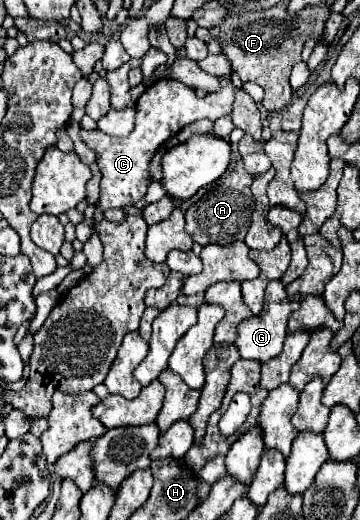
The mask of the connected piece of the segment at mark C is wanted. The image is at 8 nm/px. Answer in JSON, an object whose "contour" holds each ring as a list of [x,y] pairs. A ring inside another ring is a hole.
{"contour":[[[230,75],[220,77],[222,87],[214,93],[208,93],[206,97],[198,97],[192,87],[172,81],[172,79],[160,79],[152,83],[142,97],[136,101],[136,125],[134,131],[128,137],[106,137],[102,131],[86,131],[82,129],[80,135],[84,143],[96,153],[96,163],[102,171],[102,183],[100,183],[100,209],[106,211],[110,207],[128,207],[140,201],[146,195],[148,189],[148,165],[156,153],[156,149],[172,135],[182,131],[186,125],[210,119],[216,121],[224,115],[232,113],[232,101],[234,101],[234,83]]]}

